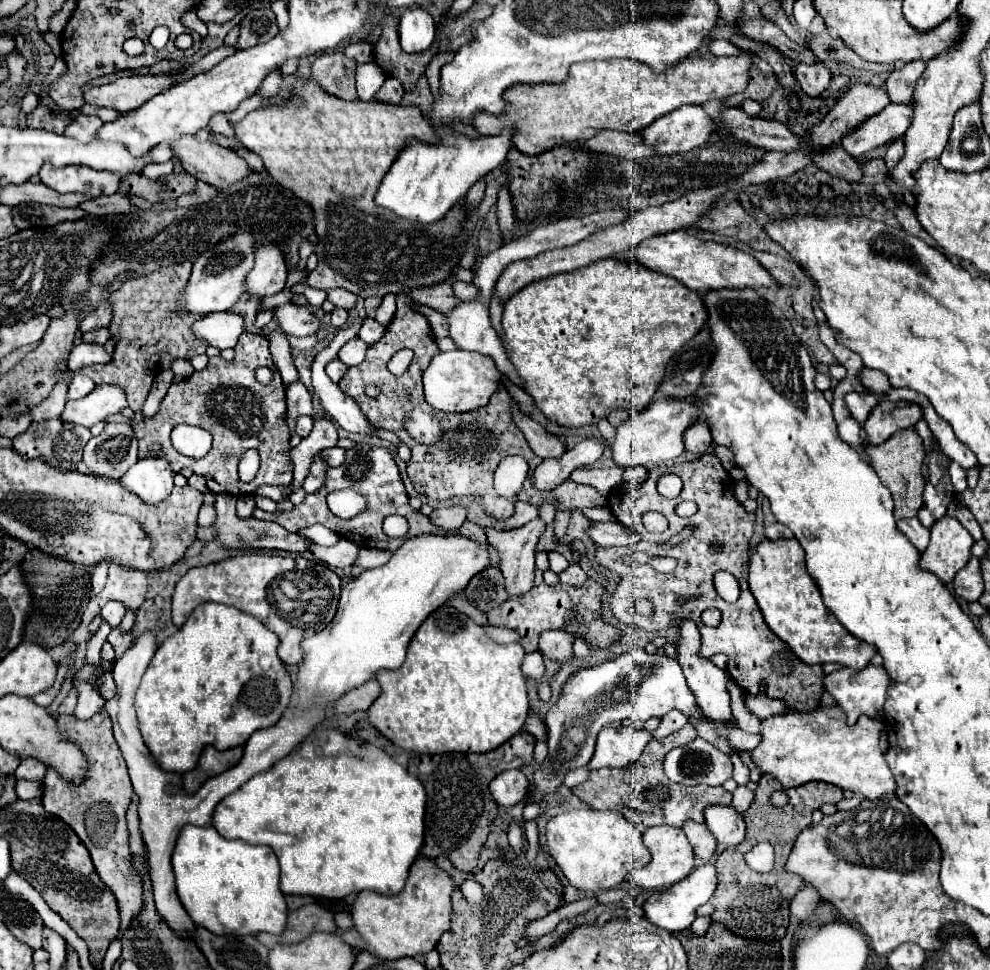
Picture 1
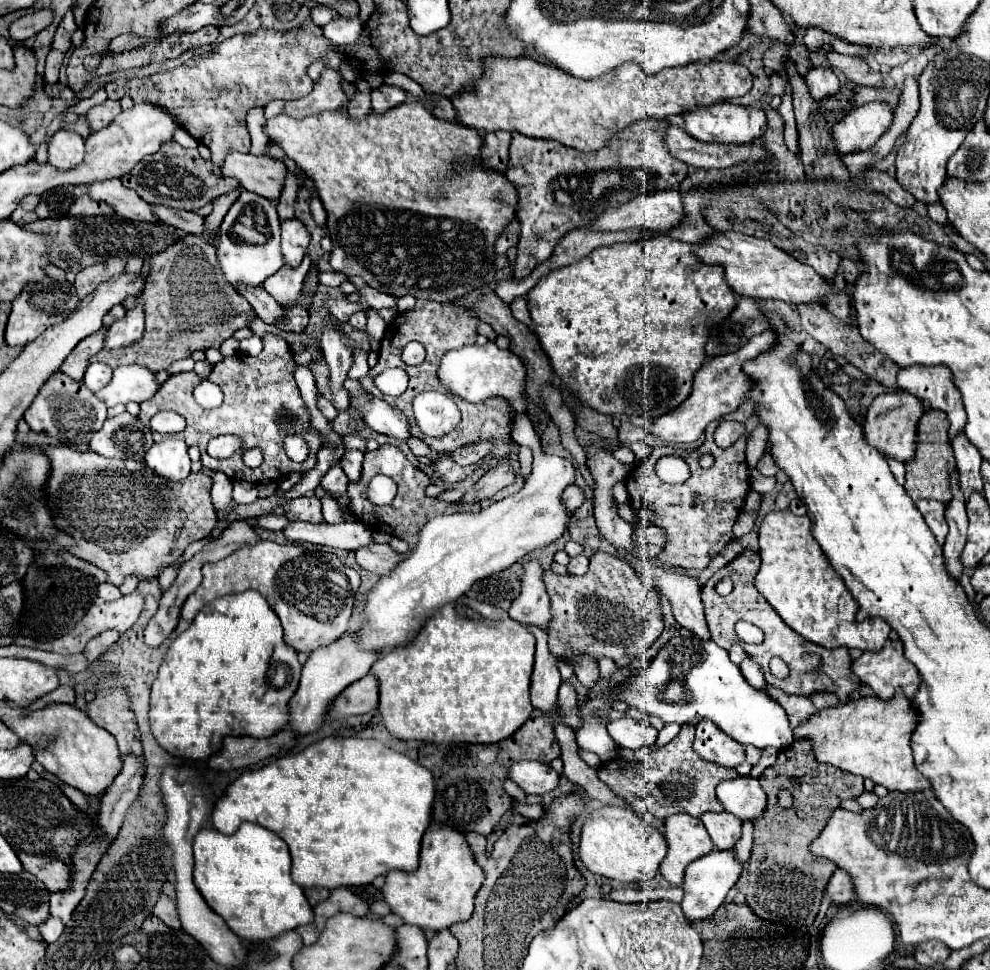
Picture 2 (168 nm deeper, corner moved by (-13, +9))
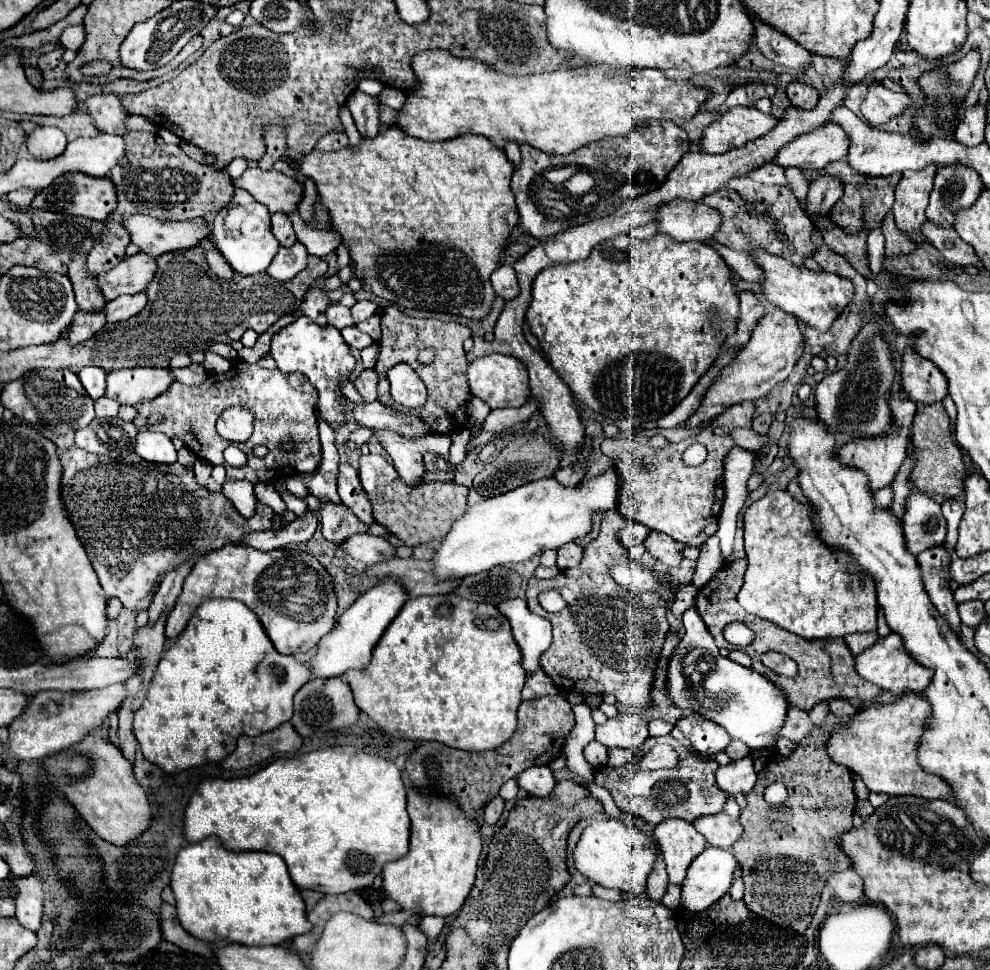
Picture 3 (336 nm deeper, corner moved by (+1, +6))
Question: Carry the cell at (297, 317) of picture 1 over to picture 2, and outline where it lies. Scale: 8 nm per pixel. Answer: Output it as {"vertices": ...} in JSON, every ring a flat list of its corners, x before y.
{"vertices":[[326,299,324,301,324,307,328,309,328,313,338,321,338,323,346,323,348,317,354,313,354,311,360,311,362,305,360,303,350,303,346,299]]}

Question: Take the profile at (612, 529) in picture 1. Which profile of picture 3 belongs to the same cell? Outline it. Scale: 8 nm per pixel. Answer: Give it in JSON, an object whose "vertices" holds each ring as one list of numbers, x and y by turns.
{"vertices":[[650,532,648,538,644,540,646,550,658,558,660,562,664,562,666,566,680,566,680,562,684,560,684,544,672,540,670,536,662,534,662,532]]}

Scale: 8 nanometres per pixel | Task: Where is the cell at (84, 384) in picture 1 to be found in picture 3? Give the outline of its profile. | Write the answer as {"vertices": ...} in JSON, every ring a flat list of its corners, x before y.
{"vertices":[[88,366,88,368,82,368,78,376,80,376,80,382,82,382,82,386,86,388,86,392,92,400,98,400,98,398,104,396,104,392,106,392,106,372,102,368]]}

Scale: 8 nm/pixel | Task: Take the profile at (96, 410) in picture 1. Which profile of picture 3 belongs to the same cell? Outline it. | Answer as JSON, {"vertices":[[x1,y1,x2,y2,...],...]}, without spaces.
{"vertices":[[124,368,108,372,106,396,120,404,138,404,156,398,174,382,170,368]]}

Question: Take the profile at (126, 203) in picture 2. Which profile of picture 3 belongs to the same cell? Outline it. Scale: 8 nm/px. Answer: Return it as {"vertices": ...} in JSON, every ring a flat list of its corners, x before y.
{"vertices":[[128,216,124,220,132,242,140,246,142,252,152,256,162,256,164,252,174,252,182,248,194,248,204,238,212,234,204,218,184,220,184,222,162,222,152,216]]}

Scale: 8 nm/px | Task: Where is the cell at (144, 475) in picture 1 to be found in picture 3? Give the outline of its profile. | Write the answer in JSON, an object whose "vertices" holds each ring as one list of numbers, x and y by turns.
{"vertices":[[140,430,136,434,134,450,148,462,160,462,160,464,176,462,176,448,172,440,162,432]]}

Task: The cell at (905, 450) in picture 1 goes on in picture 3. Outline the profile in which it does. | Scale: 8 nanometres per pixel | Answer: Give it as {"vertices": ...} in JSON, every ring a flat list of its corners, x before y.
{"vertices":[[920,404,912,422,912,444,916,444,916,466,912,470,912,480,920,492,934,492,940,496,962,496,966,466,962,452,954,442,950,418,942,404]]}

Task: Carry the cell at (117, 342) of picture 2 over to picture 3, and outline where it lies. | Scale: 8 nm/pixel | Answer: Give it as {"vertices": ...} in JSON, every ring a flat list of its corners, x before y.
{"vertices":[[144,292,132,294,132,296,120,296,112,302,106,304,106,318,108,322,122,322,132,316,136,316,144,306,146,306,146,296]]}

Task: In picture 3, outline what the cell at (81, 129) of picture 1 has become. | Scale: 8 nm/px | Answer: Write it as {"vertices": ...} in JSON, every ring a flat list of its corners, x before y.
{"vertices":[[116,94,90,96,86,100,86,112,94,118,94,124,98,126,98,130,108,134,120,134,120,136,126,134,124,122,130,114,124,112,120,104,120,96]]}

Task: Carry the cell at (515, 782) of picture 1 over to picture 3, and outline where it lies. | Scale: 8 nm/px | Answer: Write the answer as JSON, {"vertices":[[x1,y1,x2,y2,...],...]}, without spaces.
{"vertices":[[534,766,534,768,528,768,522,774,518,774,518,784,530,796,544,798,552,792,552,788,556,786,556,780,554,780,552,770,548,766]]}

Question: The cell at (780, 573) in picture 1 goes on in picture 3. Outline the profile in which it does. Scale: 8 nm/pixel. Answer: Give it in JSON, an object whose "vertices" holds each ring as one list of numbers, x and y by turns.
{"vertices":[[786,490,768,492,752,502,744,512,744,548,748,570,738,602,746,612,770,620,772,624,808,640,842,638,850,632,876,630,878,602,876,588,870,584,872,578,860,572,860,566,852,562,848,552,834,550,820,538,814,524,814,508,810,504,794,500]]}

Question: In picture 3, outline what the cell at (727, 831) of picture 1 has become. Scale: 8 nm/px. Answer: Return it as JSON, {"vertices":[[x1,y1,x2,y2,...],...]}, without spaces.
{"vertices":[[748,754,742,760,730,762,726,766,718,766,718,770,716,770,718,786,728,794,750,792,756,784,756,772,752,768,752,762,754,762,754,758,752,758,752,754]]}

